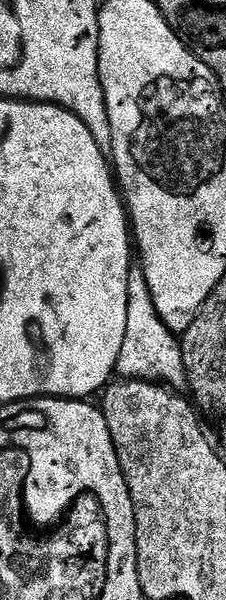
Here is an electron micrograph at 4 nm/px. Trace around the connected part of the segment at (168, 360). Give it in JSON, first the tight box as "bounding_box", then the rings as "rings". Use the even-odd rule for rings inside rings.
{"bounding_box":[116,270,186,390],"rings":[[[140,270],[128,275],[126,338],[122,341],[122,354],[118,354],[116,372],[126,380],[151,380],[176,390],[183,389],[186,384],[177,333],[171,332],[158,318],[154,300],[150,298],[150,288],[146,286],[146,278]]]}

